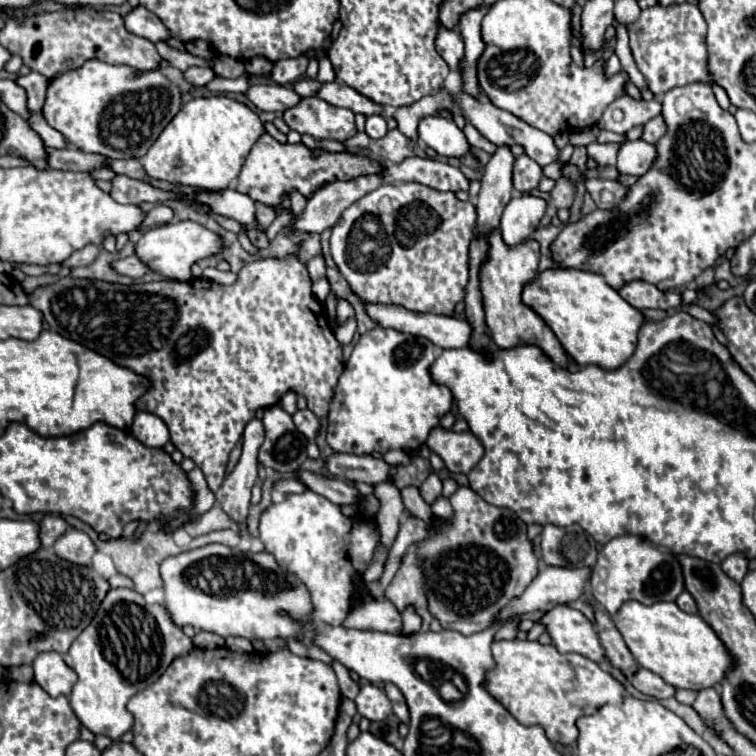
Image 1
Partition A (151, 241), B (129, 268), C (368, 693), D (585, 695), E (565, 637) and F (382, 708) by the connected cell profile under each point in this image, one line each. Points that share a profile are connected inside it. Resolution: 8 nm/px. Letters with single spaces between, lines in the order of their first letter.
A
B
C F
D
E

